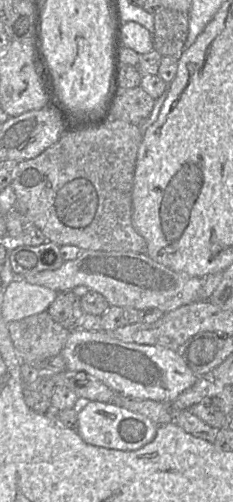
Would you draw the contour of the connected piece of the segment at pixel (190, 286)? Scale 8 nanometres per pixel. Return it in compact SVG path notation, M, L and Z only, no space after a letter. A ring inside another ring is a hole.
M82 250L77 258L65 261L58 269L27 274L22 278L30 284L56 292L72 291L74 287L83 285L101 294L110 306L132 307L141 311L155 308L167 313L202 300L201 278L176 272L146 253L133 251Z

